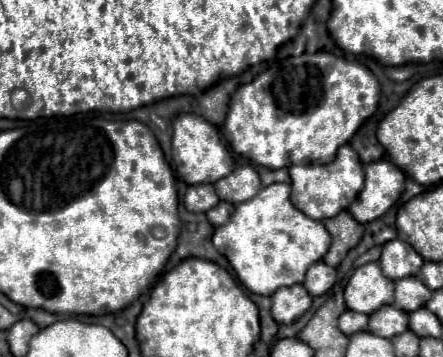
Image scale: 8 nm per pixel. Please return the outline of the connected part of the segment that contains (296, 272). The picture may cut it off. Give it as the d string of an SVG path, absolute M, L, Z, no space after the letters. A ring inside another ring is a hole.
M270 184L252 200L236 206L230 220L214 232L214 246L234 268L238 280L254 294L272 296L278 288L302 284L306 268L322 260L330 248L324 224L298 212L290 202L290 184Z

